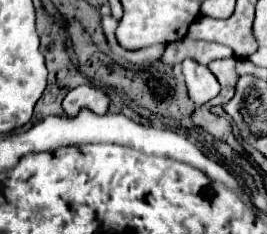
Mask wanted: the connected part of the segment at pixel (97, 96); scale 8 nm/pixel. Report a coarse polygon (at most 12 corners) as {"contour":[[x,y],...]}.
{"contour":[[80,85],[64,97],[64,113],[82,107],[104,115],[110,105],[108,93]]}

